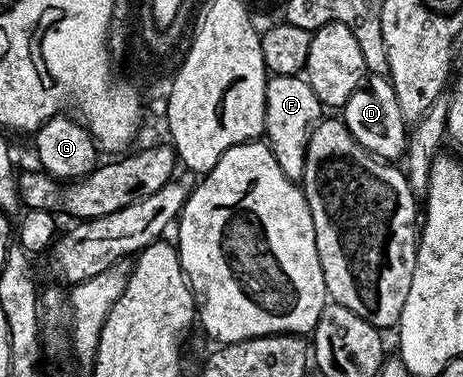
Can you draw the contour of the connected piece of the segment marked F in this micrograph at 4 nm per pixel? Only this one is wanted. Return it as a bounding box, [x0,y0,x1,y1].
[265,75,321,180]

